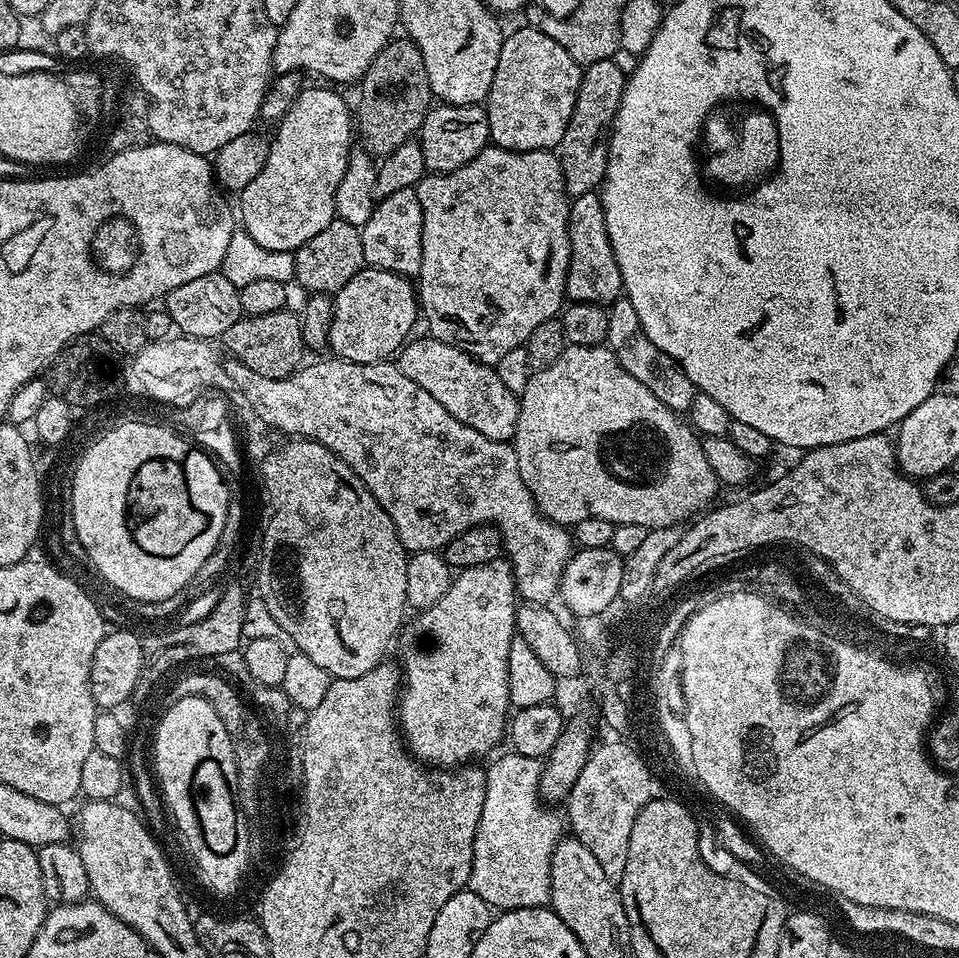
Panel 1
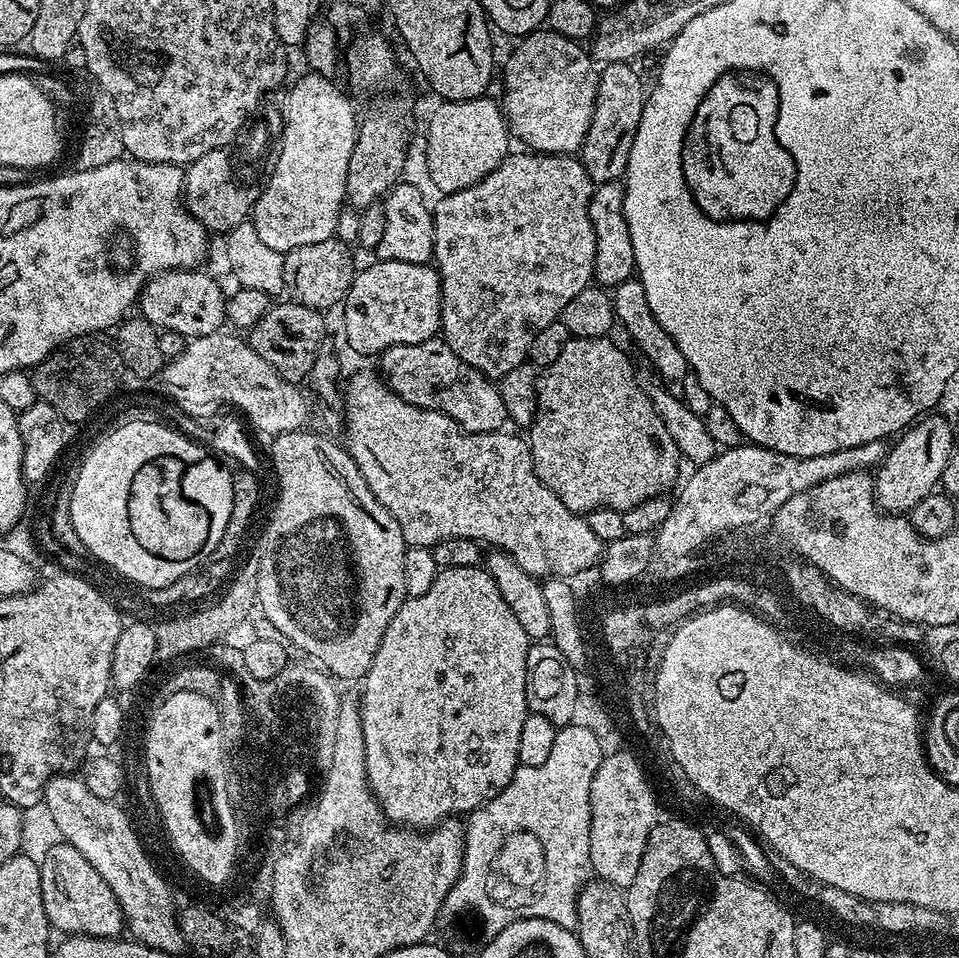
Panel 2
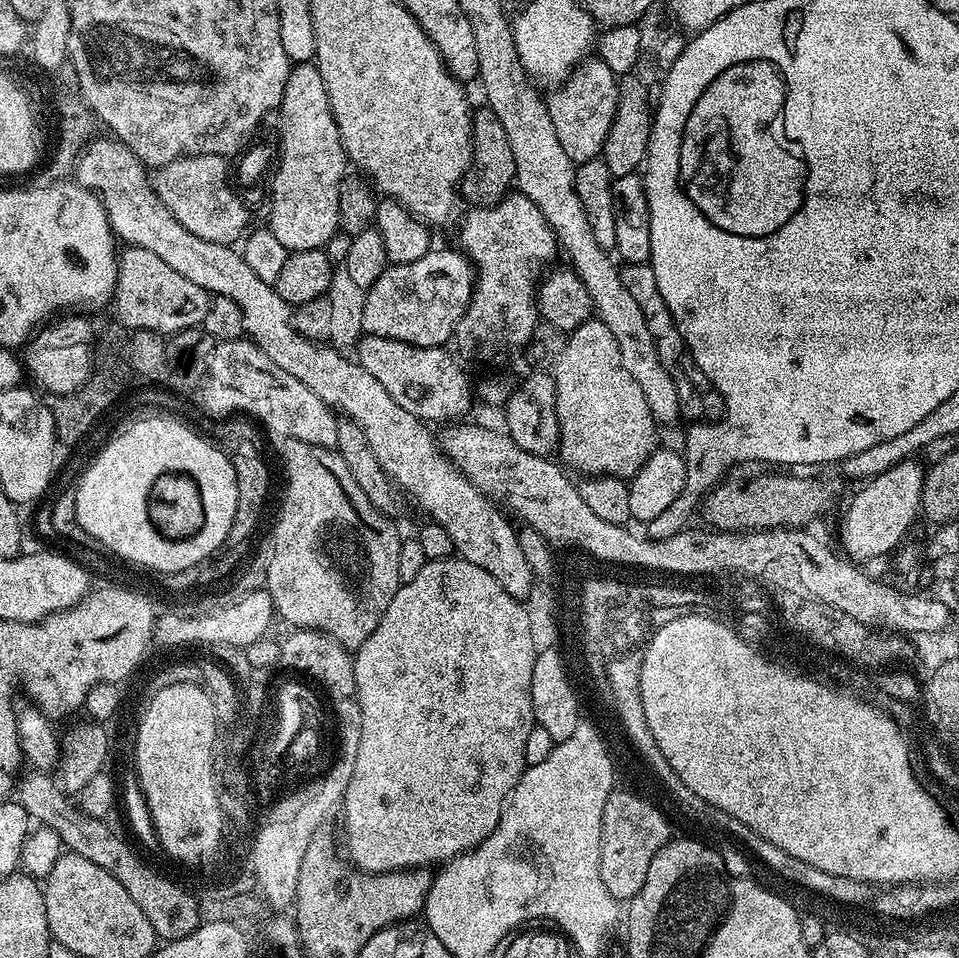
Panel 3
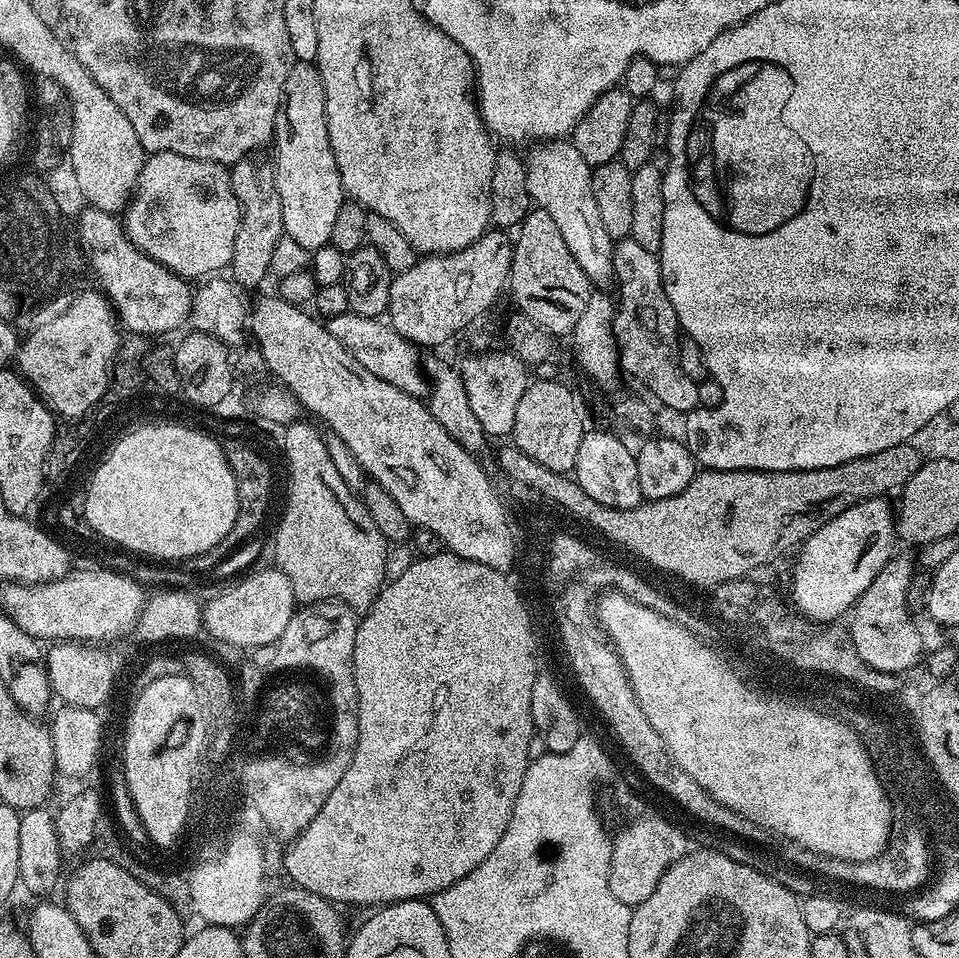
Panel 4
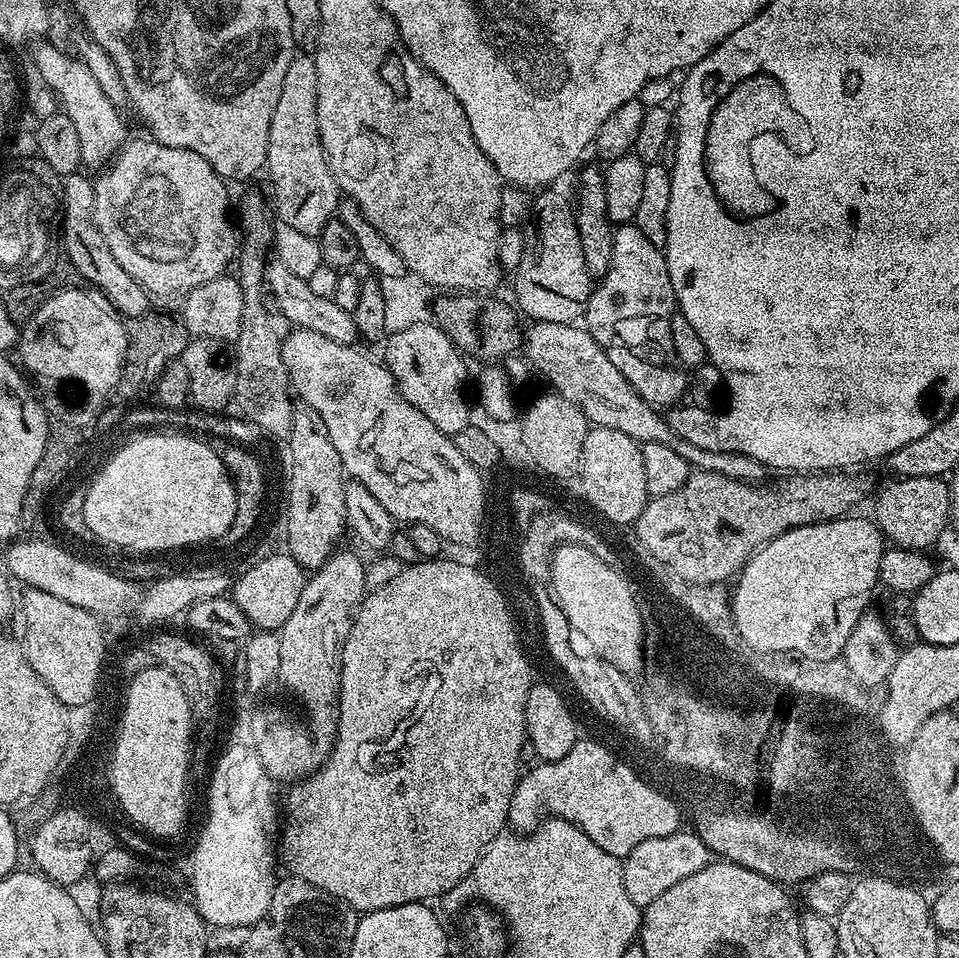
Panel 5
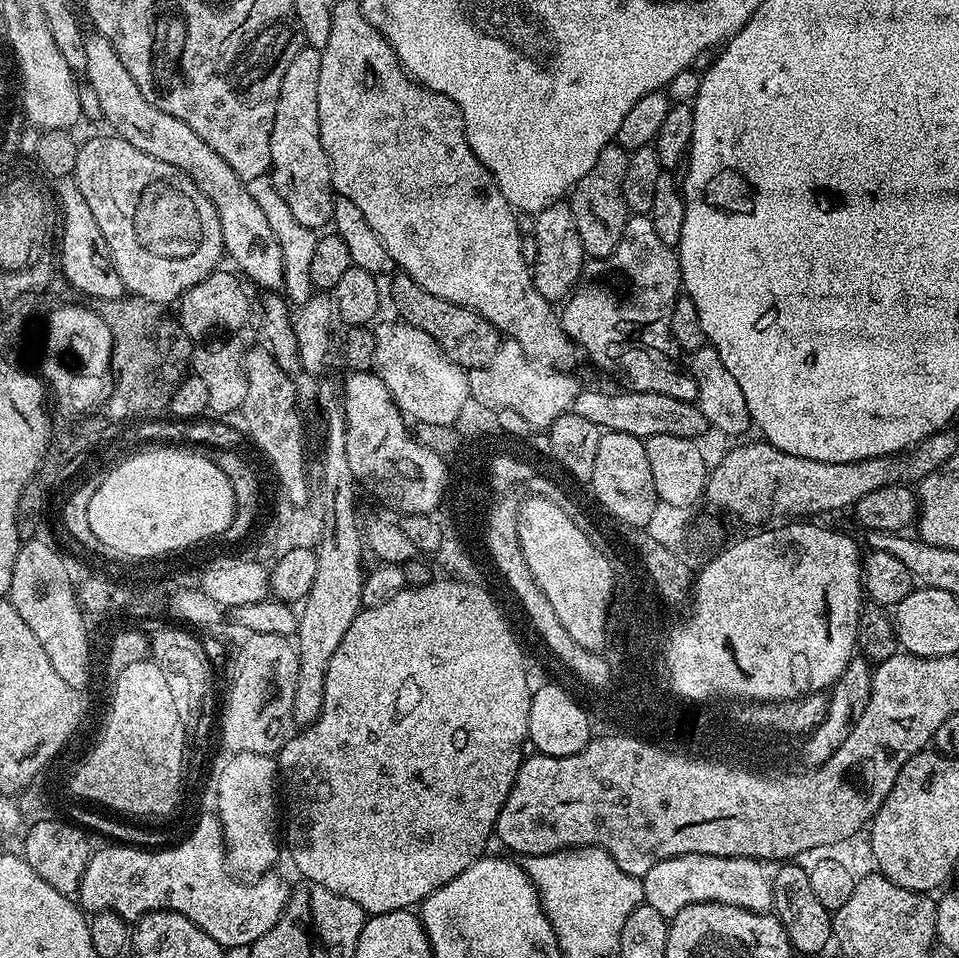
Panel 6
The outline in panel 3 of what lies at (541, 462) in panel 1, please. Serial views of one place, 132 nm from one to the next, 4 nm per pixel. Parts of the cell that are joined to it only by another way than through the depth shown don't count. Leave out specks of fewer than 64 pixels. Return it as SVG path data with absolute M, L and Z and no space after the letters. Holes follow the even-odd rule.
M593 318L582 322L582 326L578 326L573 332L567 333L564 349L554 369L554 379L556 413L560 427L559 459L573 473L584 472L580 474L585 477L632 477L646 462L646 458L650 458L650 454L656 451L658 425L650 414L650 406L646 406L642 390L636 385L634 378L630 378L626 366L622 366L622 353L618 350L618 341L614 339L614 334L610 334L610 326L606 326L606 322Z

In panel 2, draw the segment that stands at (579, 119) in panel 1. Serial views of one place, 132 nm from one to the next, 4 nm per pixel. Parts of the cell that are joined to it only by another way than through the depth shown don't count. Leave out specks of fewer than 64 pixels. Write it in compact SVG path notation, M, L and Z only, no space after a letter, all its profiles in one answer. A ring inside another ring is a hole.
M628 62L618 64L604 64L599 69L596 81L596 101L594 114L590 118L590 130L586 130L586 138L582 142L578 153L580 165L592 179L593 185L605 184L611 180L619 181L624 174L624 167L630 154L630 146L634 142L634 134L638 130L638 122L642 120L642 110L646 99L646 84Z

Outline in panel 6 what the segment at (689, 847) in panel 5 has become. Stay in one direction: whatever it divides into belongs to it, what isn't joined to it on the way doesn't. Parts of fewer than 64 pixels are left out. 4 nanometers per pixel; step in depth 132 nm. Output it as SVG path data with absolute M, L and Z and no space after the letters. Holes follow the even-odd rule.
M682 854L671 856L654 866L644 877L644 903L654 906L663 916L676 916L691 904L714 902L726 906L749 908L751 912L768 912L772 908L772 876L761 861L750 856L711 856Z

